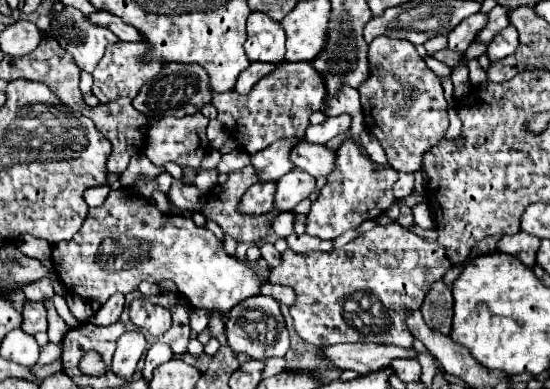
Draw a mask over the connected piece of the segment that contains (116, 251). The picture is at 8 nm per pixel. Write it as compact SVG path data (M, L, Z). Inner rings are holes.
M128 189L110 191L104 205L90 207L80 231L74 235L72 241L58 243L52 247L52 263L56 273L60 275L60 281L68 291L80 295L86 301L98 301L104 305L108 297L114 293L130 293L138 289L142 281L148 283L162 283L164 279L172 279L178 287L178 291L194 303L194 307L200 309L218 309L222 313L228 313L230 307L238 305L248 295L258 293L258 287L266 279L256 279L252 269L248 269L238 259L226 255L222 243L214 237L214 233L206 227L196 227L192 219L184 219L178 215L160 213L156 205L148 203L148 199L138 199Z

